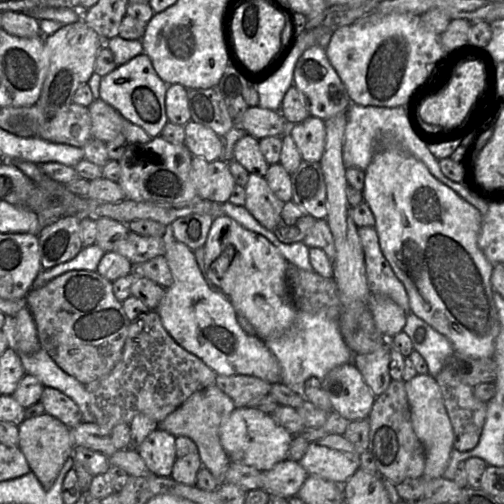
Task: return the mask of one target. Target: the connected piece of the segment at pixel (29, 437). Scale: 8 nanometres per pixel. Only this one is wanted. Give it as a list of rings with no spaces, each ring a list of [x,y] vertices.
[[[46,413],[24,419],[18,428],[18,447],[26,457],[31,471],[45,489],[51,488],[65,461],[74,453],[75,446],[70,436],[70,429],[59,419]]]

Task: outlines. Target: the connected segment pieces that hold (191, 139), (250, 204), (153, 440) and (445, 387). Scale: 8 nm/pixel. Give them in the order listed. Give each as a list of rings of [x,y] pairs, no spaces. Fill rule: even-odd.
[[[190,120],[184,125],[184,145],[193,156],[208,161],[222,159],[223,140],[212,129]]]
[[[249,173],[244,188],[246,192],[244,207],[262,226],[274,232],[286,202],[276,197],[265,177],[253,173]]]
[[[157,428],[137,448],[148,469],[157,476],[169,477],[175,463],[176,436]]]
[[[444,367],[435,380],[452,424],[453,448],[461,452],[472,450],[479,442],[486,419],[487,403],[475,397],[474,387],[461,382]]]

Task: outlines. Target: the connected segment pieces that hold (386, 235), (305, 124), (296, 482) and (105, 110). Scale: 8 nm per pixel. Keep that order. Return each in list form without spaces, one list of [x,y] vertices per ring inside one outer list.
[[[382,148],[373,157],[365,170],[363,201],[370,207],[375,217],[375,229],[379,237],[380,249],[388,260],[397,278],[403,283],[409,298],[410,312],[424,320],[435,330],[446,336],[454,351],[461,352],[473,358],[490,358],[495,351],[495,340],[500,330],[496,305],[493,299],[491,275],[494,265],[489,262],[478,245],[483,217],[479,210],[459,196],[451,188],[437,180],[423,162],[404,152],[400,148]]]
[[[310,116],[300,123],[290,125],[289,135],[292,136],[302,160],[320,162],[326,139],[324,120]]]
[[[285,459],[262,472],[262,490],[289,499],[296,496],[309,474],[298,461]]]
[[[101,98],[88,106],[92,121],[93,138],[109,142],[121,131],[124,117]]]

